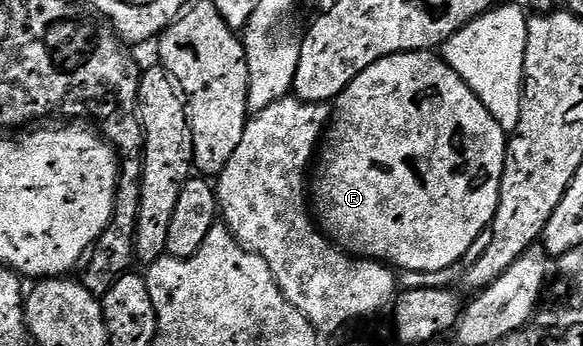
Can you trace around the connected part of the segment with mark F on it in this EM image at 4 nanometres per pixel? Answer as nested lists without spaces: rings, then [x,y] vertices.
[[[409,51],[399,55],[389,55],[376,65],[368,65],[360,77],[356,77],[339,93],[336,106],[324,131],[326,143],[321,148],[322,168],[318,171],[318,180],[312,183],[312,215],[323,235],[335,247],[359,258],[377,261],[383,265],[402,271],[446,271],[454,267],[462,258],[471,254],[474,242],[483,238],[484,232],[494,219],[502,166],[506,160],[507,132],[491,119],[482,102],[471,93],[460,76],[452,71],[434,51]]]

